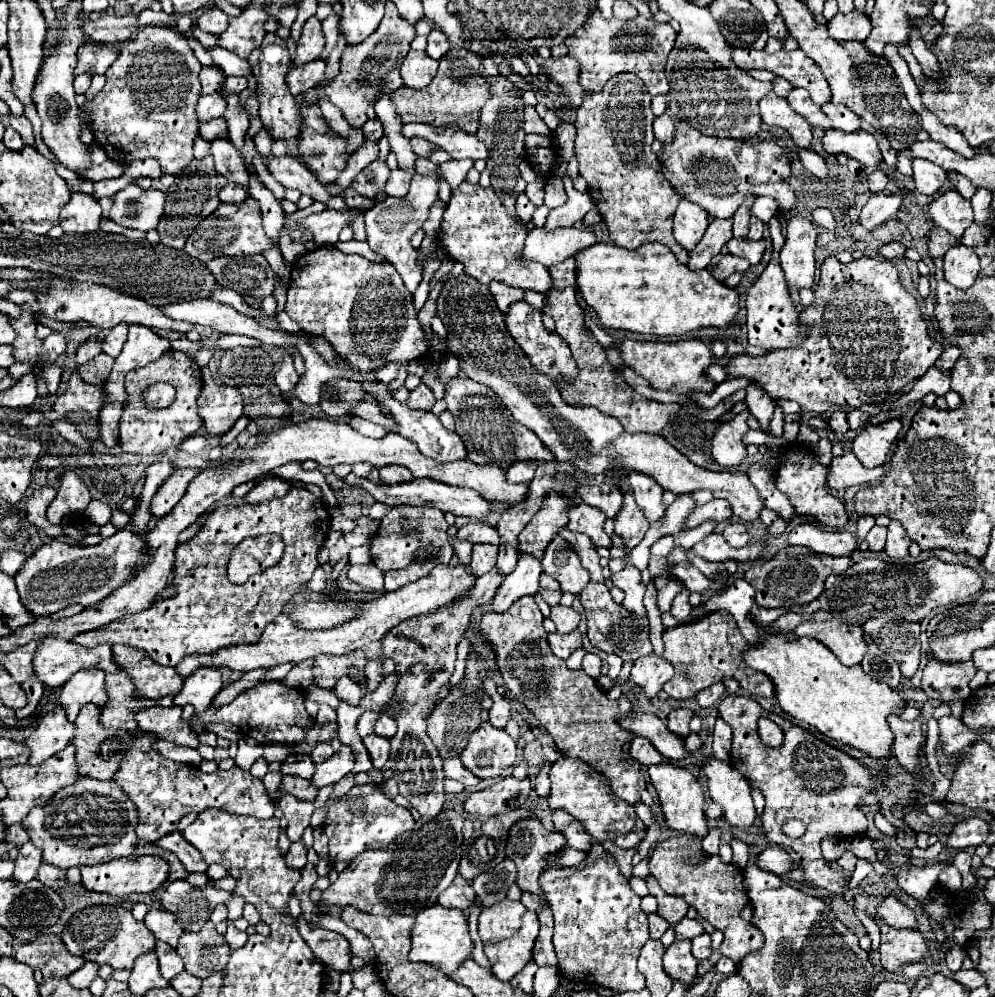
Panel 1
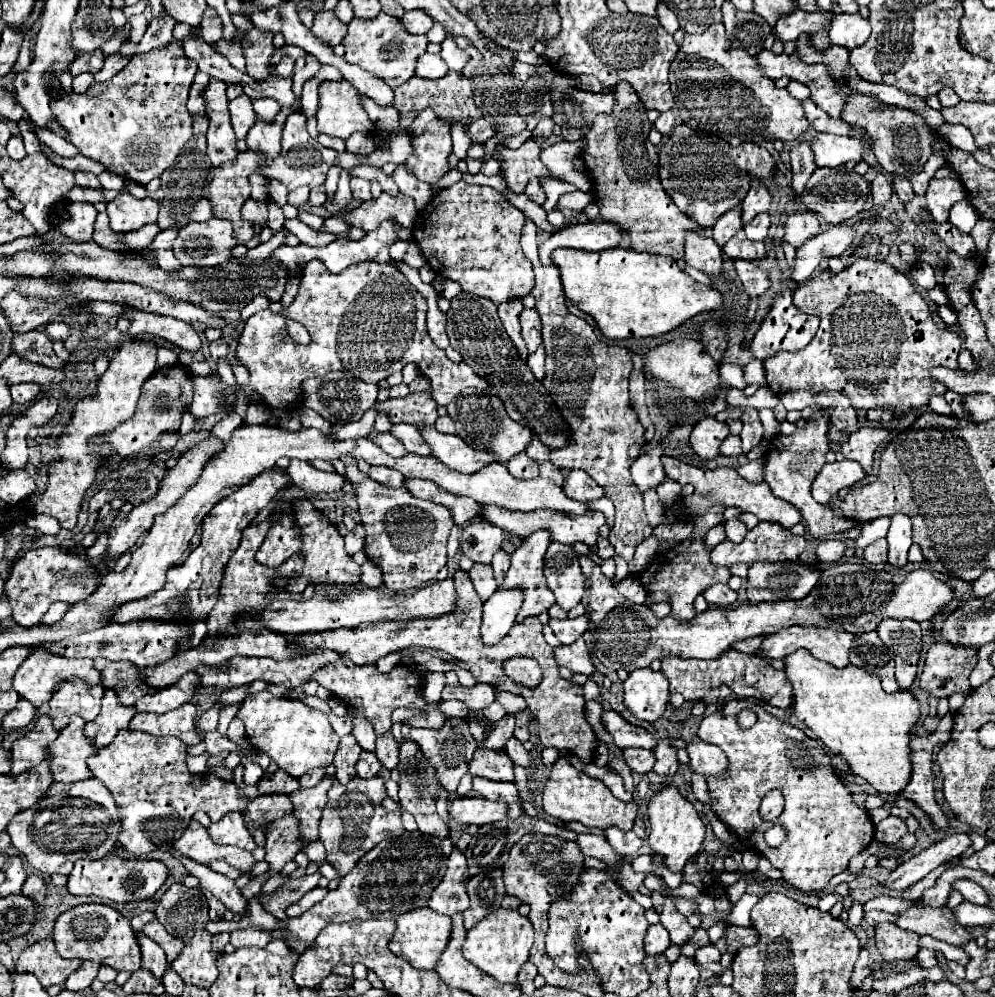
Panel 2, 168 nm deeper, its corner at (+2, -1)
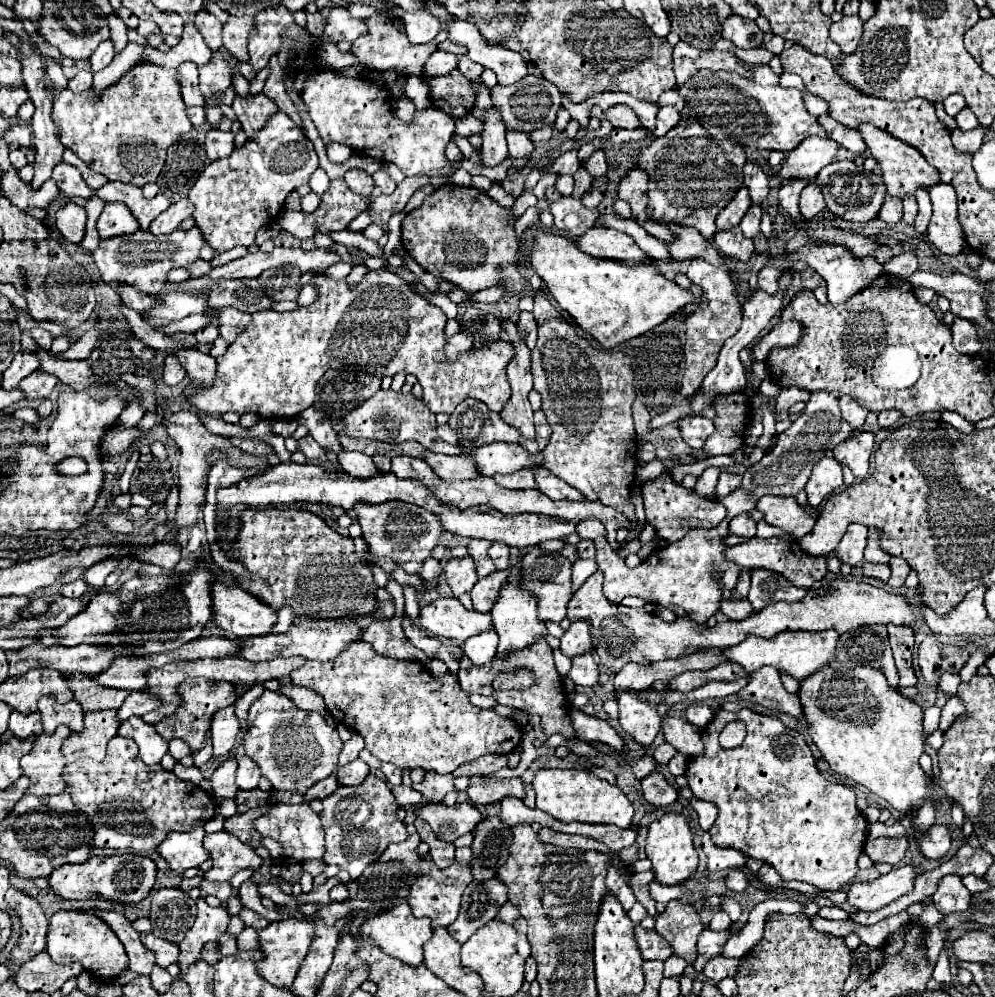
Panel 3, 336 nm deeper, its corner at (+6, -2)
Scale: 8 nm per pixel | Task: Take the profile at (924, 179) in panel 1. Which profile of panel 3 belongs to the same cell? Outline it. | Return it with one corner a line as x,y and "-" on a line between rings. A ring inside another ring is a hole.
935,184
931,190
933,216
927,226
927,240
947,256
957,256
965,248
961,224
957,220
957,196
951,184

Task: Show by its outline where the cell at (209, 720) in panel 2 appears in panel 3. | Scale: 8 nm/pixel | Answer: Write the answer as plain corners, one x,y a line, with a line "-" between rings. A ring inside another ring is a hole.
171,740
169,742
169,754
173,756
175,762
179,762
183,756
187,756
191,752
189,752
189,746
183,740

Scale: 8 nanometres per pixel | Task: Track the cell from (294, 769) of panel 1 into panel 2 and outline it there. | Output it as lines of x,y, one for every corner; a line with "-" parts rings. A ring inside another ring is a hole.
275,771
273,775
263,775
263,779
259,781
259,793
293,793
297,791
299,779
291,779
291,775
287,775
285,771

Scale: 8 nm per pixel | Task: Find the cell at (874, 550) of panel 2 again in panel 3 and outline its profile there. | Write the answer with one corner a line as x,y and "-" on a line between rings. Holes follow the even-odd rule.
865,562
863,564
863,576
887,582
889,576
891,576
891,570
889,570
889,564
871,564
871,562

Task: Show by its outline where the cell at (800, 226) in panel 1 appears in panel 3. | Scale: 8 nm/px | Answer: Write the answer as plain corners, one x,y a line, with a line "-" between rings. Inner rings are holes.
809,180
807,186
803,188
799,206
801,206
803,218
815,218
819,212
823,212
825,200
823,200
823,192
821,192
819,184
815,184
815,180

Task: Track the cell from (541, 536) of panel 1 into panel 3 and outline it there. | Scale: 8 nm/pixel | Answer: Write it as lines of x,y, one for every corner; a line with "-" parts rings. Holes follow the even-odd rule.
515,564
513,574
509,578
509,584
503,586
499,600
495,602
495,606
491,610
493,624
495,624
495,630
499,634
499,646
497,646
497,654
495,654
499,658
507,658
511,652
523,650
523,648
535,644
537,640
541,640
549,634
545,624
541,624
537,620
537,600
535,600
535,596
531,596
527,590
519,588
519,574
521,574
521,566

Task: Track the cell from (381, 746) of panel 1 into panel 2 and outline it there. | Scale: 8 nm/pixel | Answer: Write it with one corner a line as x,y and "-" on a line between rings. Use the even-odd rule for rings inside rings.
361,751
361,757
355,769
359,777
369,779
369,777
377,777
377,773
381,771
381,763
373,751

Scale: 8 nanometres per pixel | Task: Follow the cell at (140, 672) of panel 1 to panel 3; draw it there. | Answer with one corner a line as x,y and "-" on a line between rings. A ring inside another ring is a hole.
75,674
75,680
71,678
69,688
73,690
73,700
77,700
83,708
83,712
95,712
95,710
117,710
123,700
129,696
127,690
115,690
95,684
93,678
85,674

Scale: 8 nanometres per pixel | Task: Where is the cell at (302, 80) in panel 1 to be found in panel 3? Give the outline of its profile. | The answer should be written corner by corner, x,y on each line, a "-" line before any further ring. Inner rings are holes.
187,22
183,28
183,38
177,46
173,46
167,54
148,46
136,63
147,62
165,66
165,68
177,68
189,60
189,62
195,62
197,66
205,66
209,62
211,54
213,54
213,50
205,44
205,40
199,34
199,30
195,28
195,24

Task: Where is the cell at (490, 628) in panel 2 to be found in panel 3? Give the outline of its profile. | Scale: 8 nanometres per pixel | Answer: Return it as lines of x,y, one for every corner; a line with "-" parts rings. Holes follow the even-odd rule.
495,630
481,632
463,644
463,654
471,660
471,664
483,666
495,656
497,642
499,642
499,636

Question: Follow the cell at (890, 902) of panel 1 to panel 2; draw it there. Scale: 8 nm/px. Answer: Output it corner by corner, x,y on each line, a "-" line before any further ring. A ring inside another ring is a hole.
925,907
925,909
907,909
907,911
899,911
897,913
897,927
919,933
919,935
931,935
939,941
947,941
955,947
967,943
971,939
971,935
965,931
965,927
961,927
955,919
951,909
943,907
943,909
933,909
933,907

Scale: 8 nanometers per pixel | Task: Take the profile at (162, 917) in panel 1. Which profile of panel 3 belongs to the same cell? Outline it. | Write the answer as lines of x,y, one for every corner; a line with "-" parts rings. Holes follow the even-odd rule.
141,934
141,942
145,948
149,948
155,954
155,962
161,968
167,968
169,964
177,962
177,956
179,956
177,944
167,942
163,938
157,938
155,934

